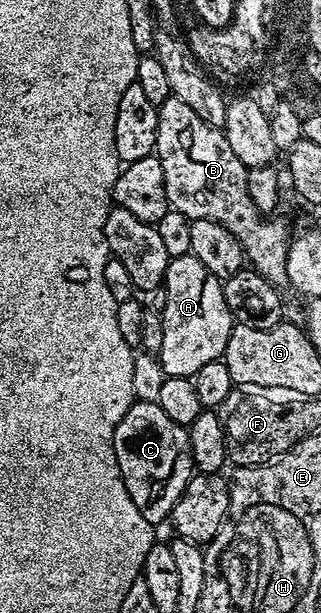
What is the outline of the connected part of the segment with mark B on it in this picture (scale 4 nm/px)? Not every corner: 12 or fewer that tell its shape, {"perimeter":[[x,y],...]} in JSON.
{"perimeter":[[182,99],[158,106],[166,199],[222,223],[288,285],[290,232],[258,211],[249,166]]}

